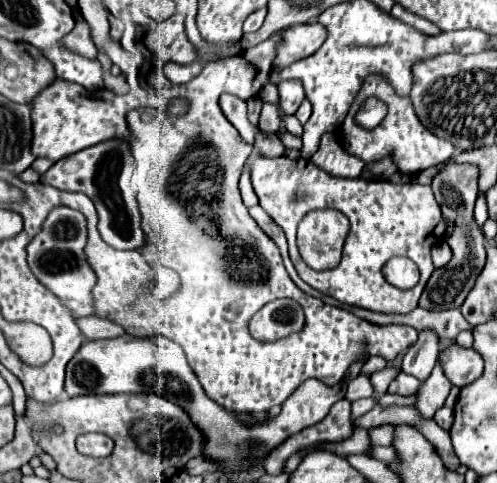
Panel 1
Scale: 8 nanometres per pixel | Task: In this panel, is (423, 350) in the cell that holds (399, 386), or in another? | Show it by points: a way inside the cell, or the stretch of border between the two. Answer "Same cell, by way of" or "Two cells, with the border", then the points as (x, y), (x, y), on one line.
Two cells, with the border (401, 370), (405, 371), (407, 374), (417, 377), (420, 381), (422, 381)

